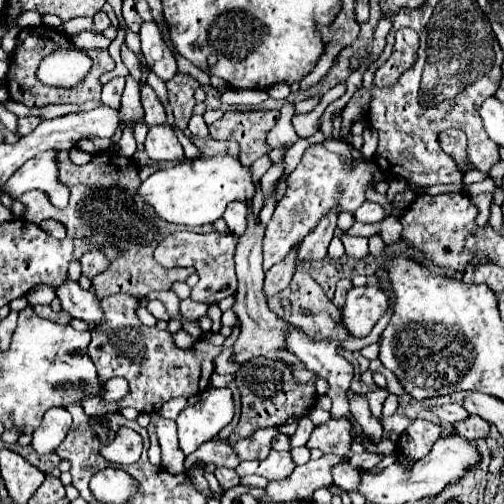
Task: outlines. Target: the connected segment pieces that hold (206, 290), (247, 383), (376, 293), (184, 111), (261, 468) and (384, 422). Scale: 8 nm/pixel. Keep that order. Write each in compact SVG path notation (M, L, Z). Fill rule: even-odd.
M179 231L165 237L157 249L155 259L163 267L195 267L199 275L199 283L191 291L193 301L201 303L219 303L221 299L233 295L237 291L237 275L235 275L235 247L237 247L237 235L233 233L191 233L191 231Z
M255 357L243 363L241 369L235 373L235 383L241 393L241 419L229 435L229 441L233 443L251 437L257 429L281 427L291 415L305 415L317 397L313 381L297 383L285 363L269 357Z
M377 285L353 287L341 309L341 323L351 337L367 337L387 307L389 297Z
M177 73L165 85L167 85L167 93L169 93L169 105L173 109L175 127L183 131L183 129L187 129L187 123L193 115L193 107L195 107L193 93L199 87L199 83L187 73Z
M271 451L269 457L263 461L241 461L241 465L235 471L239 473L239 477L257 473L257 475L263 475L267 481L281 481L289 477L293 469L295 469L295 463L289 451Z
M395 413L391 417L379 417L379 423L383 427L383 439L389 439L391 433L399 435L399 431L405 431L407 425L411 423L411 419L401 415L401 413Z

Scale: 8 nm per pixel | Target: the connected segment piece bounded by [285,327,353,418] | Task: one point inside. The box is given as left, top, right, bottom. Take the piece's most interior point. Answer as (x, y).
(321, 357)

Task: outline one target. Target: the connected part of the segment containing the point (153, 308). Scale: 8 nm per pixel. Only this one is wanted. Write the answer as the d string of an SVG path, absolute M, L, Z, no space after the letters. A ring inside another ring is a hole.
M159 300L149 301L147 309L157 320L165 320L167 322L170 320L170 316L166 308Z

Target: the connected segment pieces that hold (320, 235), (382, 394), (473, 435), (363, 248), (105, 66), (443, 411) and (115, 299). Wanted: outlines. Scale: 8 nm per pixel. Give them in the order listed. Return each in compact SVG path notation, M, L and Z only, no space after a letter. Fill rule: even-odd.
M335 205L317 225L315 229L303 239L301 243L301 251L297 257L297 263L305 261L305 259L323 259L327 255L327 247L333 239L333 231L337 227L337 215L341 213L341 209Z
M375 389L375 391L369 391L369 393L367 393L369 407L371 407L371 409L381 409L383 403L385 403L385 399L387 399L387 395L389 395L387 389Z
M471 415L465 423L457 423L455 425L457 435L473 441L473 439L485 439L489 433L489 423L485 423L483 419L477 419L477 415Z
M343 235L343 245L345 245L345 253L349 257L361 259L369 255L369 247L367 247L367 239L365 237L351 237L351 235Z
M41 25L39 29L37 27L25 27L19 31L17 35L17 45L13 49L13 57L11 57L11 65L9 65L9 73L7 73L7 89L9 89L9 95L13 101L21 101L25 105L31 107L31 99L33 99L33 105L35 107L43 107L43 105L49 105L49 103L83 103L85 99L99 99L101 97L101 85L99 85L99 77L107 71L113 71L115 67L115 61L111 59L109 51L105 49L93 49L93 51L85 51L91 59L93 59L93 67L91 71L87 73L87 77L81 81L81 85L75 85L73 89L55 89L55 87L47 87L47 85L41 85L37 83L36 71L41 62L42 57L48 55L51 51L57 50L54 43L51 43L55 37L55 31ZM43 39L47 39L47 43L43 46Z
M447 403L441 407L433 407L431 411L445 423L457 423L457 421L465 421L469 417L469 411L461 403Z
M111 295L111 297L105 297L101 299L101 309L103 309L103 321L91 329L91 343L87 345L85 349L85 355L91 357L91 361L95 363L97 367L97 375L99 375L99 385L101 385L101 391L95 395L95 397L87 397L87 399L81 399L81 407L83 411L91 417L99 417L99 415L105 415L105 413L113 413L121 407L135 407L139 413L159 413L161 409L161 403L173 399L173 397L189 397L189 395L197 395L197 393L203 393L209 385L209 377L213 373L213 359L221 353L221 347L215 347L215 345L209 345L205 343L203 339L199 339L195 343L195 349L193 351L183 351L179 347L173 345L173 337L169 331L159 331L157 327L145 327L139 317L137 317L137 299L131 297L131 295ZM113 377L125 377L127 383L129 383L129 393L117 401L117 403L105 403L103 401L103 387L109 379Z

